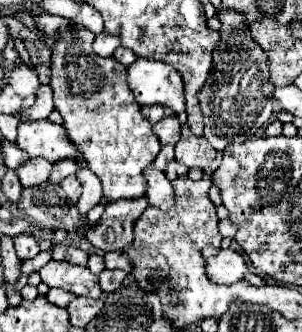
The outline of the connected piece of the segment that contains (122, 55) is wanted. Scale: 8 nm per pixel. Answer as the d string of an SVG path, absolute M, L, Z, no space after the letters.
M119 46L119 48L115 50L113 58L115 58L119 64L123 64L125 68L127 68L127 66L131 66L131 64L137 60L137 56L133 54L133 50L129 50L129 48L123 48L123 46Z

